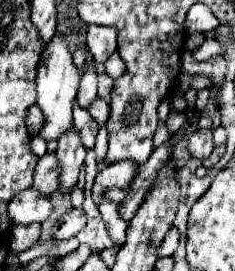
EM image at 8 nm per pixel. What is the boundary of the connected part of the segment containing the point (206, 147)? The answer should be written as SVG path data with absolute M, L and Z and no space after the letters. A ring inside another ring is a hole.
M204 129L204 131L196 131L188 137L188 151L192 157L196 159L204 159L212 153L214 149L214 143L212 143L212 133L210 129Z

